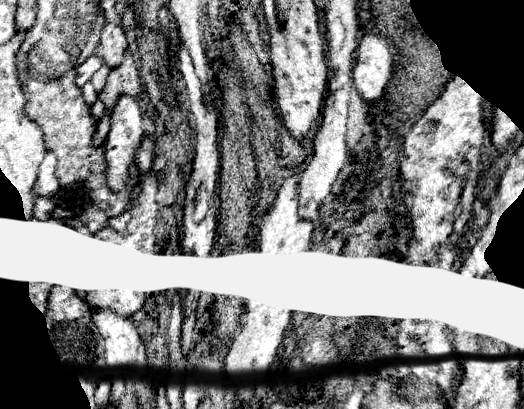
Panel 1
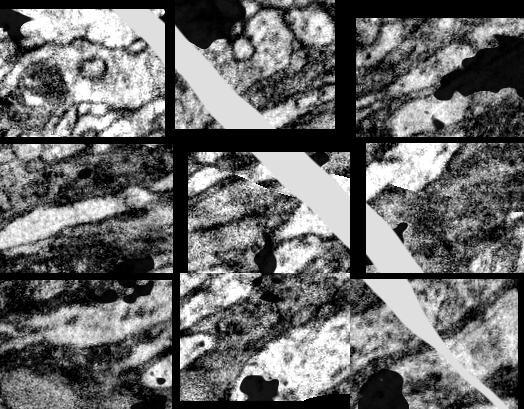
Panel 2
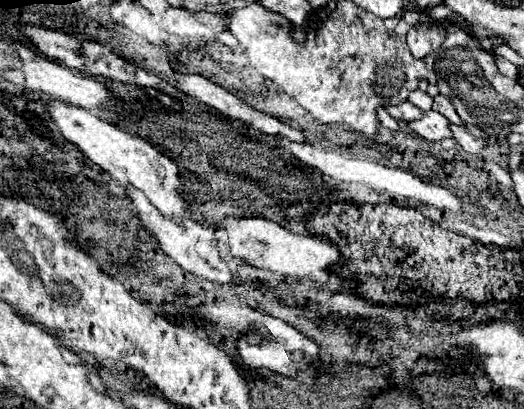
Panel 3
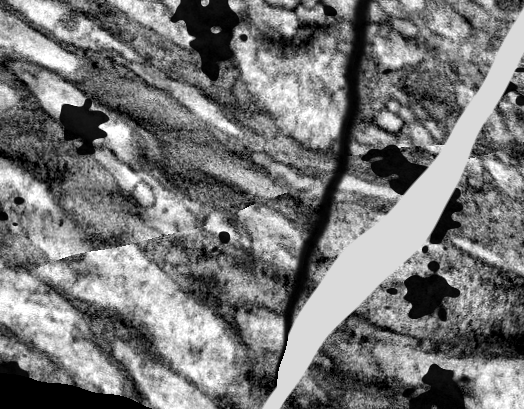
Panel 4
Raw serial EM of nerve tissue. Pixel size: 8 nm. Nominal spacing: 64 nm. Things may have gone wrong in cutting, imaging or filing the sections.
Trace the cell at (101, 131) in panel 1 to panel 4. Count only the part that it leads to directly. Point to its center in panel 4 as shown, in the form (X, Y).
(389, 122)

